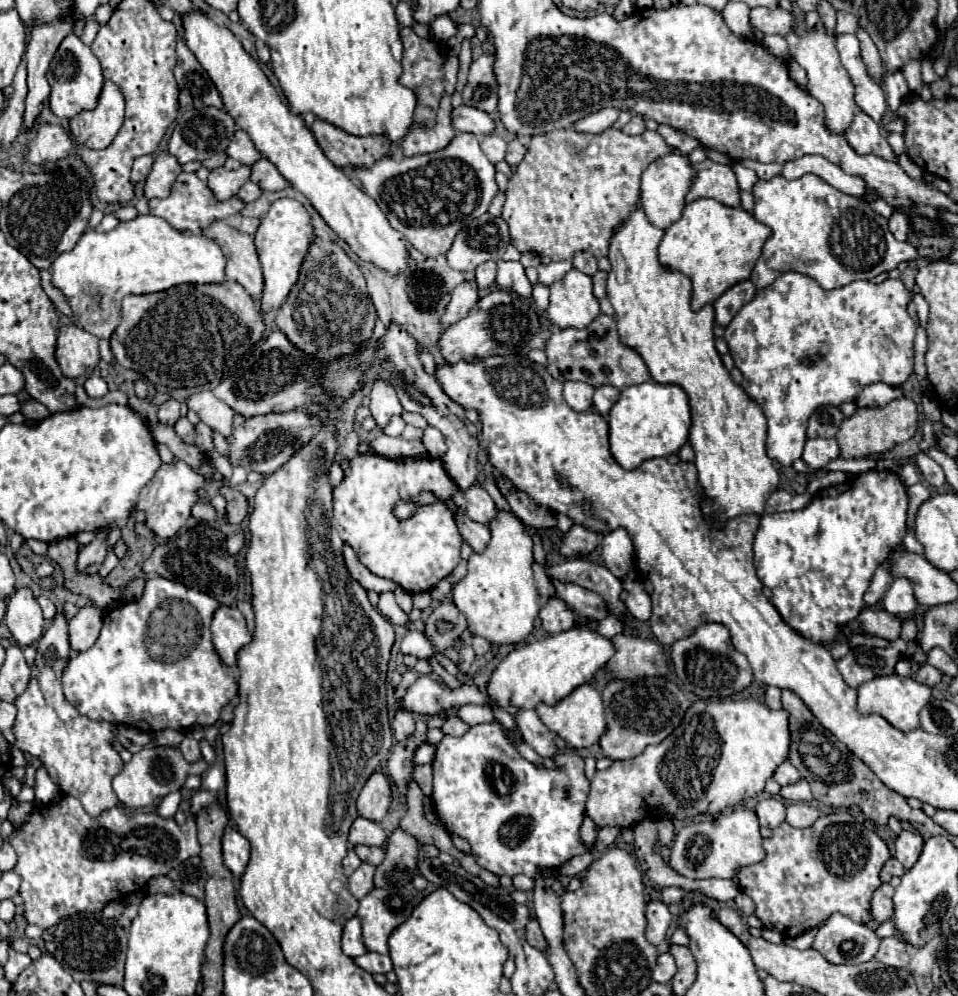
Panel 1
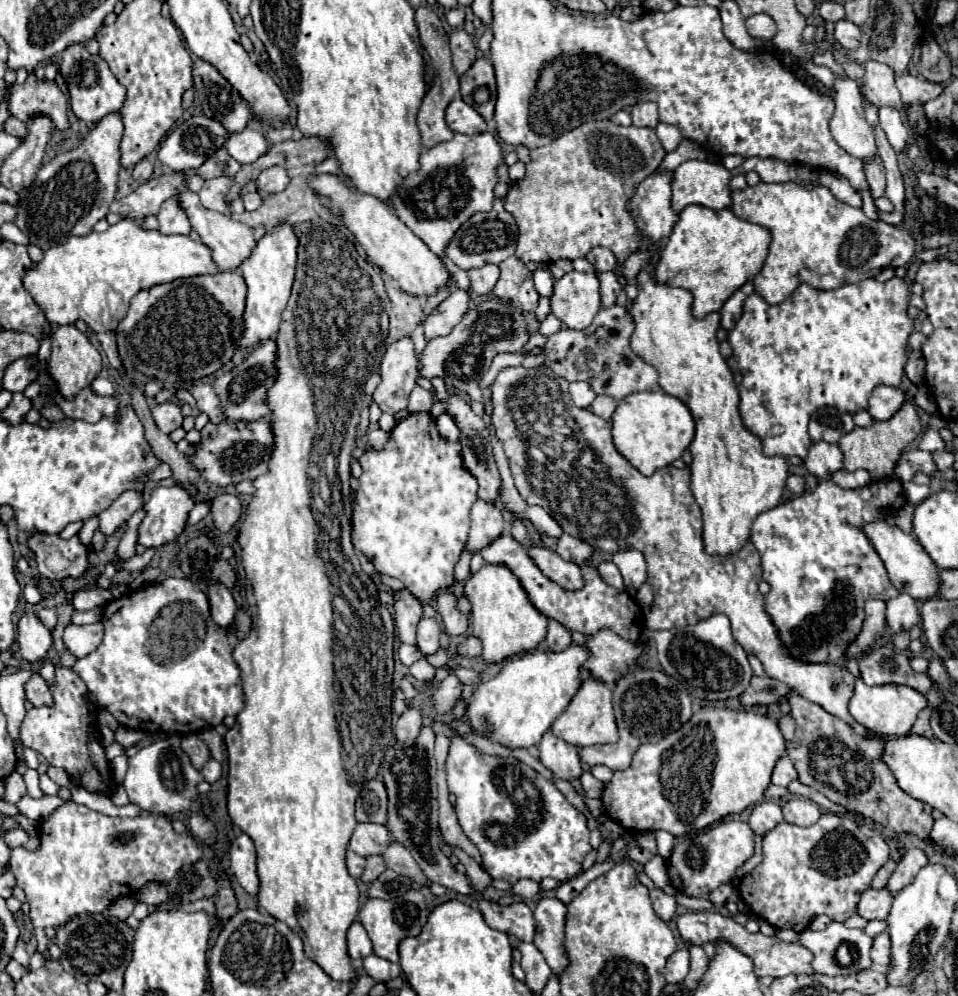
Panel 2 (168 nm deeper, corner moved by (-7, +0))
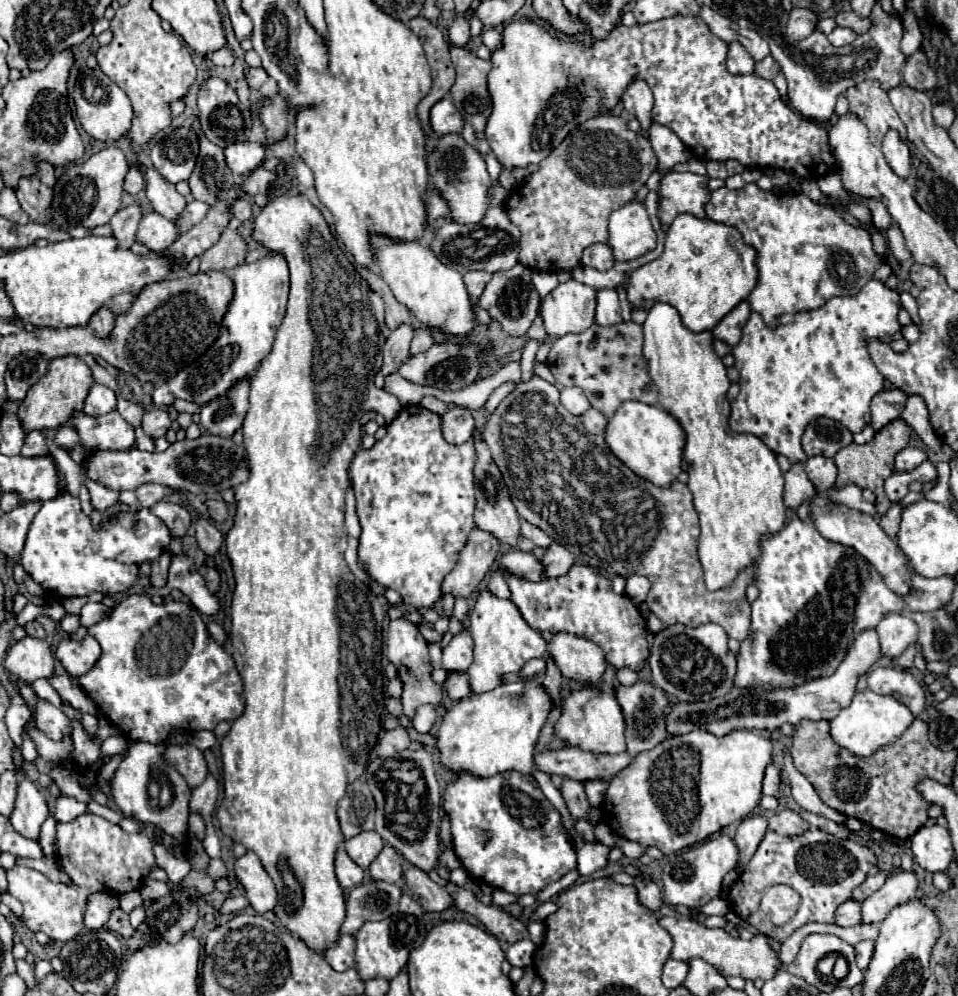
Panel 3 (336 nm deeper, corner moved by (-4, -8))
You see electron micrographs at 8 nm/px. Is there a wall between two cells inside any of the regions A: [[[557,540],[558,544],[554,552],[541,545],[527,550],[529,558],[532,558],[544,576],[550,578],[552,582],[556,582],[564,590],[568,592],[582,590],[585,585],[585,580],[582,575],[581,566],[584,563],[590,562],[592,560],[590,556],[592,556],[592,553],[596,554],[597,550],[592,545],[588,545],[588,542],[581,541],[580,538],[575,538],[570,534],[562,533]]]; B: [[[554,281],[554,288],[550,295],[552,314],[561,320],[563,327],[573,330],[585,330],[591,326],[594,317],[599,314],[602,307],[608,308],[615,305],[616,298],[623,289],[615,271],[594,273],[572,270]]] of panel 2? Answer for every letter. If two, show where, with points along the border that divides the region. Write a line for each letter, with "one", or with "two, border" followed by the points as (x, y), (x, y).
A: two, border (554, 551), (563, 559), (573, 561), (580, 566)
B: two, border (597, 273), (599, 290), (602, 306)

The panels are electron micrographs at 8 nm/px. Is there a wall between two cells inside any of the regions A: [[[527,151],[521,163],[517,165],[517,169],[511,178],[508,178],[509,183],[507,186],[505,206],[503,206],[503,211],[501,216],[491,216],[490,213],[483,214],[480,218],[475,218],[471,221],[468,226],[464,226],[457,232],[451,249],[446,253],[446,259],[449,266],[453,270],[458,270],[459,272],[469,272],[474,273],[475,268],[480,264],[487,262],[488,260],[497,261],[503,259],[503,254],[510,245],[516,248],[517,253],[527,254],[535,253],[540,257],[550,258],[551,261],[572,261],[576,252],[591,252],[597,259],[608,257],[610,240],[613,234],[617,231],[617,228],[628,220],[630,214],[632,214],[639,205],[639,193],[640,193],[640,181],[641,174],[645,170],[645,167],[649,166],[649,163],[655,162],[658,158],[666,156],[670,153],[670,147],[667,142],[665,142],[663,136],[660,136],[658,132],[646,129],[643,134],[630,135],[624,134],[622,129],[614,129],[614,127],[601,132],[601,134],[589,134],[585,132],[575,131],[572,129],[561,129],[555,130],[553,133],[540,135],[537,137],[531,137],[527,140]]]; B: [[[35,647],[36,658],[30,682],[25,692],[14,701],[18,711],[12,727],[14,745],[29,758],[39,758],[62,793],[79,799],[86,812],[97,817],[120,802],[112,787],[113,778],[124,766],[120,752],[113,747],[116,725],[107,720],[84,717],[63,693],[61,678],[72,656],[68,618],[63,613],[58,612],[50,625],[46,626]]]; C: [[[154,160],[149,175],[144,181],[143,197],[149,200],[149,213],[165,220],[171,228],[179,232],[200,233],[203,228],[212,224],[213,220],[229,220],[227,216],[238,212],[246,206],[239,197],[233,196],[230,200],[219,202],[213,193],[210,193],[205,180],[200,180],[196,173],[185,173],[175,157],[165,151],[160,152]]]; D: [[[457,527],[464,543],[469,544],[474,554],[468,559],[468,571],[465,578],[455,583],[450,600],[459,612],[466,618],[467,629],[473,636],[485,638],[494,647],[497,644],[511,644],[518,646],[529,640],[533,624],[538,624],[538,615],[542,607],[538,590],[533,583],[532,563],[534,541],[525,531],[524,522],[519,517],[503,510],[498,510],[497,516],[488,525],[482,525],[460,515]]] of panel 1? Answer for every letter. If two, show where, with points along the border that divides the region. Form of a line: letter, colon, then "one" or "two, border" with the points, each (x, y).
A: two, border (499, 217), (507, 224), (510, 244)
B: one
C: two, border (181, 170), (166, 196), (153, 197), (149, 200)
D: two, border (488, 525), (490, 540), (482, 552), (474, 553)

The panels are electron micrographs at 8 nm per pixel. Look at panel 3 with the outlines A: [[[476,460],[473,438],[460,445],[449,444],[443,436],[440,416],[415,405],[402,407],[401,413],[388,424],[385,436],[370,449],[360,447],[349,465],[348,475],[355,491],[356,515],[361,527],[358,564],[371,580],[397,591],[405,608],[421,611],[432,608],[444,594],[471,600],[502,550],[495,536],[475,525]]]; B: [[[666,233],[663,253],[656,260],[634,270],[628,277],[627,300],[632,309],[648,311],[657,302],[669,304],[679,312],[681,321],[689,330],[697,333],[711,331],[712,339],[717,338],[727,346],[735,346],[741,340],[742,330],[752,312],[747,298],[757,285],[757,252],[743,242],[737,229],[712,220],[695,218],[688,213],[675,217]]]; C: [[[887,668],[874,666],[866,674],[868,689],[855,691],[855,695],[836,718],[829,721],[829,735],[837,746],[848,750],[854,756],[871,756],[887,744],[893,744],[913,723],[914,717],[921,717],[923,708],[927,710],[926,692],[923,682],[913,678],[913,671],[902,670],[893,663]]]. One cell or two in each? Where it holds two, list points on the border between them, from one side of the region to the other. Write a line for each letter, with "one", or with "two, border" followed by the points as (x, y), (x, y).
A: two, border (475, 526), (460, 550), (456, 564), (442, 580), (440, 586), (442, 594)
B: two, border (746, 301), (744, 300), (737, 304), (711, 331)
C: two, border (867, 689), (876, 693), (891, 695), (898, 701), (903, 702), (914, 716)

